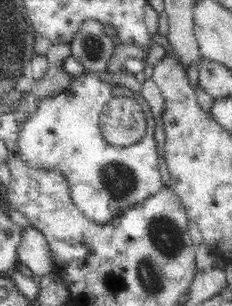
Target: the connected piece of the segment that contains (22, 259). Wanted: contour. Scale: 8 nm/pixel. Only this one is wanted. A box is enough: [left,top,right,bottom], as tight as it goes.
[17,227,56,280]

